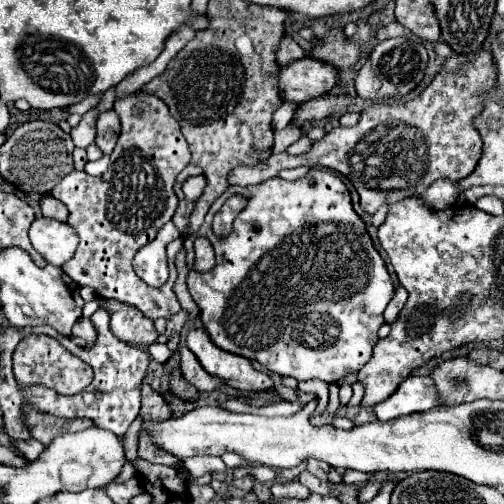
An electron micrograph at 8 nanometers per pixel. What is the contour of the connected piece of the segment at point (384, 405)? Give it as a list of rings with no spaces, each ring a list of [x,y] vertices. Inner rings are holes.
[[[408,376],[388,400],[374,406],[374,412],[380,422],[386,422],[386,420],[396,420],[412,412],[426,412],[442,404],[444,402],[440,400],[432,378]]]

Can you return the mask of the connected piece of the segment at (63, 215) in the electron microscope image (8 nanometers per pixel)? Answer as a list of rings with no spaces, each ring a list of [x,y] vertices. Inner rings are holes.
[[[54,196],[42,198],[40,208],[42,208],[42,216],[46,216],[46,218],[58,220],[58,222],[66,222],[66,220],[68,220],[68,210],[66,210],[64,204],[62,204],[60,200],[56,200]]]

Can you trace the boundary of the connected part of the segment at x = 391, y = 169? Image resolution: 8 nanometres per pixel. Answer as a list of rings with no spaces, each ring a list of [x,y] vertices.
[[[482,50],[482,54],[478,54],[478,58],[468,60],[462,70],[458,70],[458,72],[442,70],[418,98],[414,98],[406,104],[404,102],[372,104],[362,112],[358,126],[354,126],[354,128],[338,126],[338,128],[330,130],[322,140],[314,142],[306,154],[290,156],[290,154],[282,152],[282,154],[268,156],[268,160],[260,166],[238,166],[230,172],[228,184],[230,186],[260,184],[268,178],[278,176],[278,172],[284,168],[296,168],[296,166],[302,166],[308,162],[312,168],[322,166],[322,168],[332,168],[336,172],[342,172],[358,190],[362,210],[366,214],[374,214],[382,204],[390,206],[394,202],[404,200],[406,196],[420,196],[438,178],[448,178],[448,180],[458,182],[458,180],[466,178],[476,168],[480,156],[482,156],[482,138],[480,138],[478,130],[474,128],[474,118],[484,110],[486,94],[494,84],[496,84],[496,64],[492,62],[490,52]]]

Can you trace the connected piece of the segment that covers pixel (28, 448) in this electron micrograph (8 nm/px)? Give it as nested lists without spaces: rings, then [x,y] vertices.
[[[10,438],[10,442],[12,442],[12,444],[14,444],[14,448],[19,450],[20,454],[30,462],[32,462],[32,460],[36,460],[36,458],[38,458],[38,454],[40,454],[40,452],[42,452],[42,448],[44,448],[44,446],[42,446],[38,440],[34,440],[34,438],[28,438],[28,440],[25,441]]]

